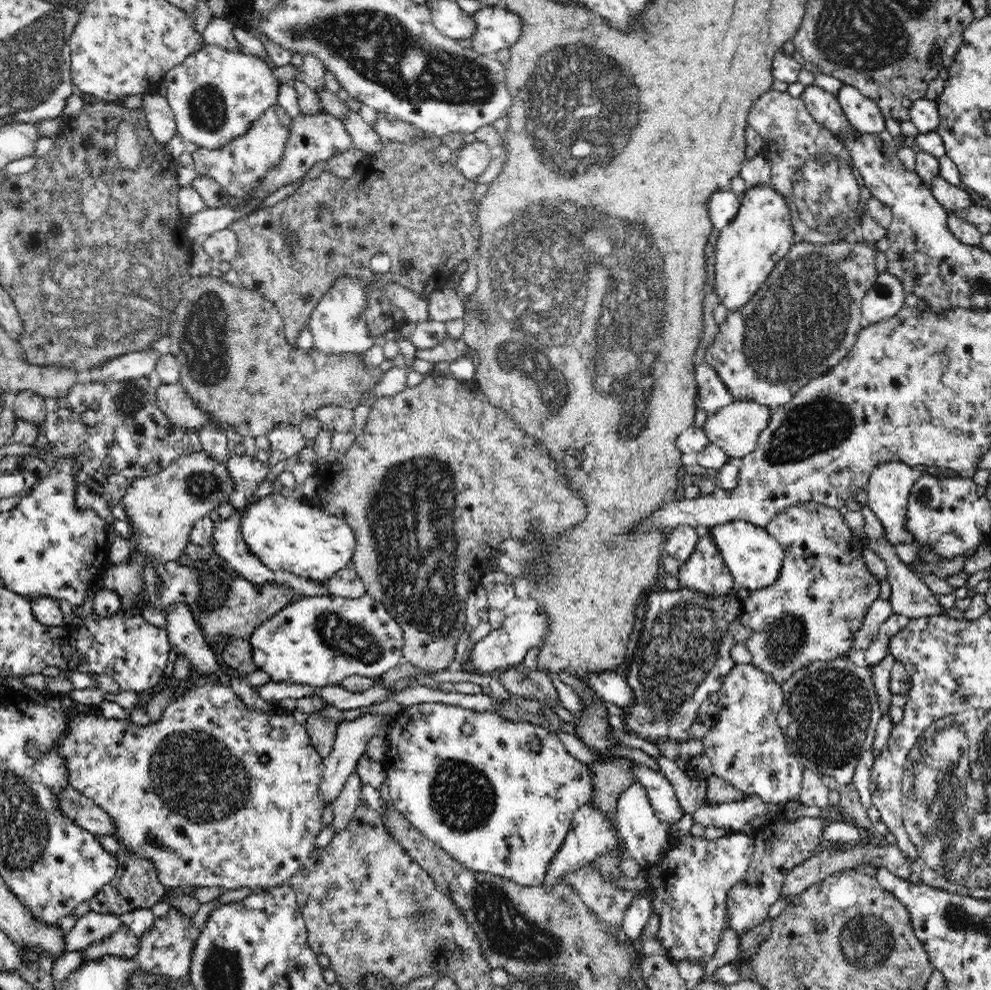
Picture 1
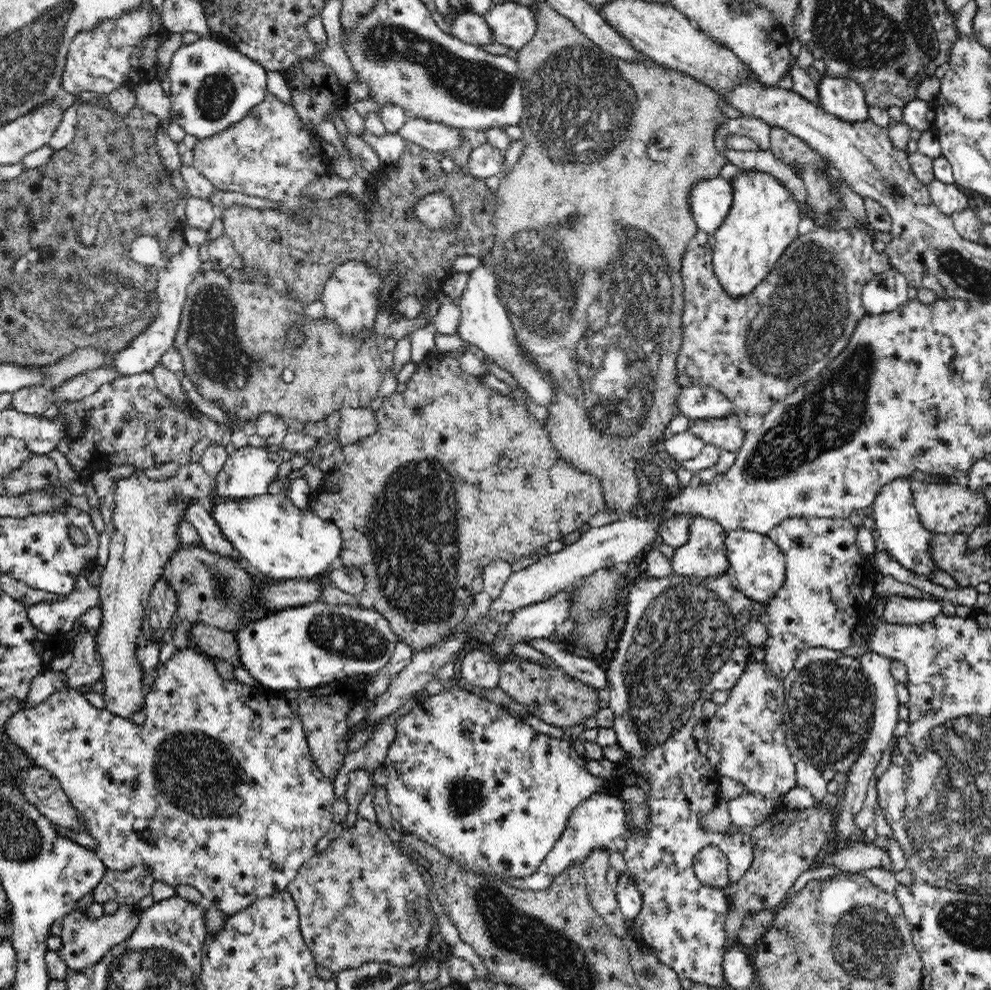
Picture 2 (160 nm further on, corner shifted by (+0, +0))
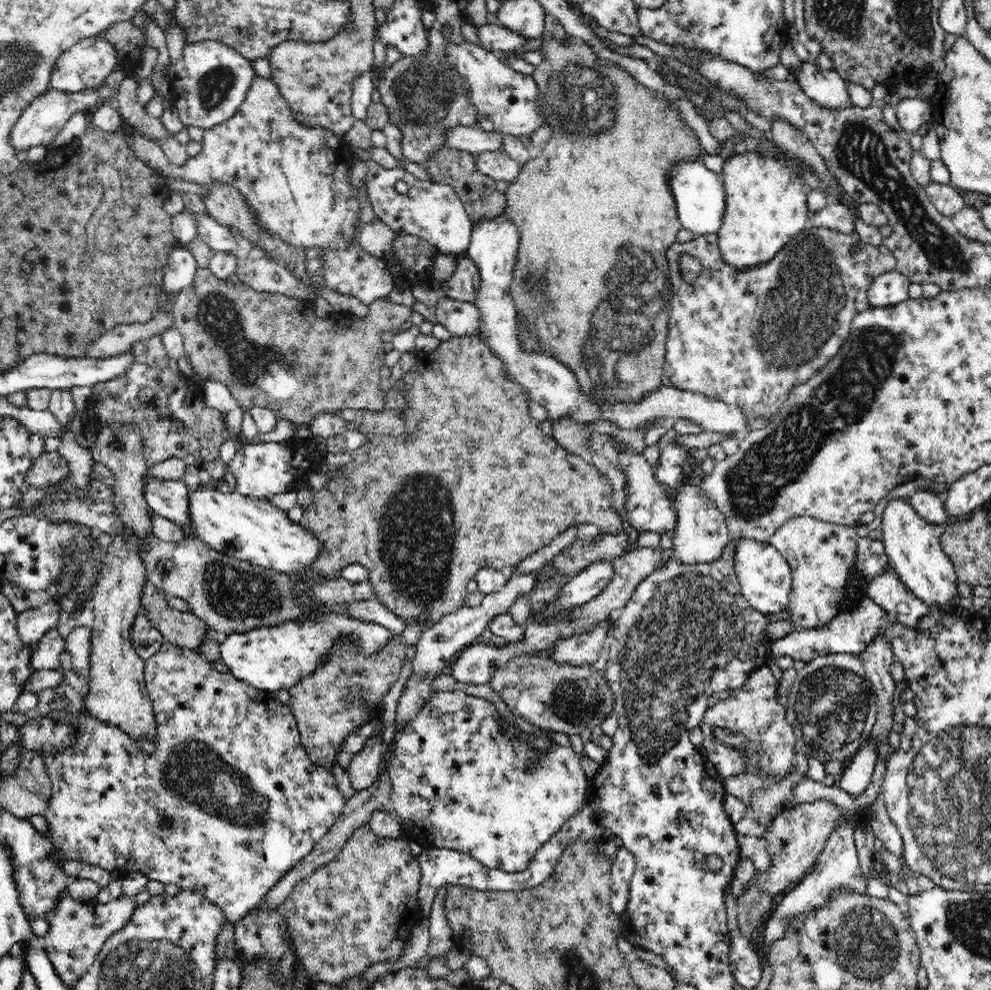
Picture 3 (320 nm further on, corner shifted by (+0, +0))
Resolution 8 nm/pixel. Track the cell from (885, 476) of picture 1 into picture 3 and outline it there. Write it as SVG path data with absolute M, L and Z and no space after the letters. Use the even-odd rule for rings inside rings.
M905 498L894 499L886 503L882 518L882 543L888 556L890 566L896 571L899 579L924 604L937 604L944 612L953 606L952 600L958 596L958 582L954 565L944 553L940 536L946 525L933 525L926 522L913 509Z

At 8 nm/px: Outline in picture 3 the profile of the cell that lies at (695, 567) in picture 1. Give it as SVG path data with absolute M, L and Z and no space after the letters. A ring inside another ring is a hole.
M690 464L686 469L684 482L677 488L677 494L674 496L677 521L672 537L673 557L684 565L716 562L732 540L724 513L716 508L712 500L702 496L699 486L702 477L699 468Z

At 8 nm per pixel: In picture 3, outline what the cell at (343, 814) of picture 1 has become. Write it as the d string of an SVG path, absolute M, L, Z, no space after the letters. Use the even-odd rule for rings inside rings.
M374 733L366 740L362 750L352 758L346 770L356 791L368 788L377 779L384 749L382 733Z

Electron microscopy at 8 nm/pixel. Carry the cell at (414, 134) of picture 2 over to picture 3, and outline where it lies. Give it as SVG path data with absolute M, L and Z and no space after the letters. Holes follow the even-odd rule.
M454 126L446 130L444 145L452 149L458 149L473 155L480 152L496 152L502 150L503 134L494 130L482 131L478 126Z

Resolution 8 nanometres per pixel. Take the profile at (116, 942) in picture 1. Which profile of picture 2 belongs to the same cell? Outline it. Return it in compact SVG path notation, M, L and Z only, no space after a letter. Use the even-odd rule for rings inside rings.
M137 905L120 906L114 914L105 914L96 920L91 920L85 912L68 914L62 922L62 932L60 932L61 946L58 954L64 963L68 964L68 969L72 971L82 971L97 964L114 946L128 940L130 935L136 930L139 924L141 910Z

